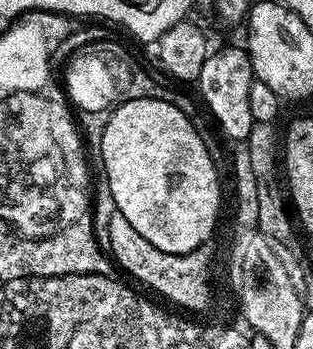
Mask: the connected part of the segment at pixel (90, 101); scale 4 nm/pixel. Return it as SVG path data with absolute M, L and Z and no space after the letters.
M95 41L92 45L83 45L68 59L65 92L68 102L79 112L78 124L86 130L85 141L91 147L97 147L101 143L102 128L107 118L114 113L117 107L121 107L133 99L158 99L158 101L164 101L177 107L177 111L184 113L190 121L198 122L200 120L200 106L194 96L192 96L193 98L186 97L181 90L170 89L169 86L162 85L157 78L150 77L139 66L138 59L125 46L118 45L115 41Z

